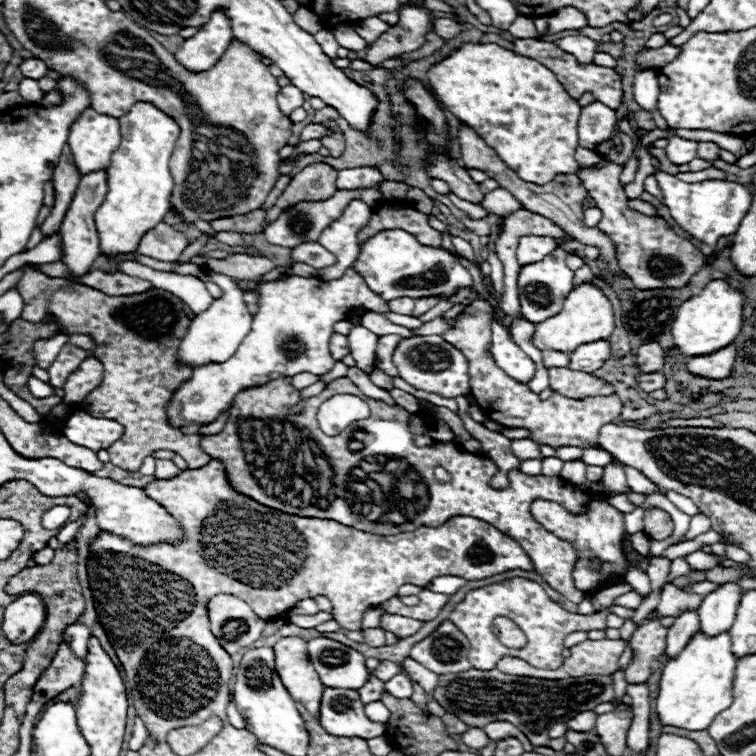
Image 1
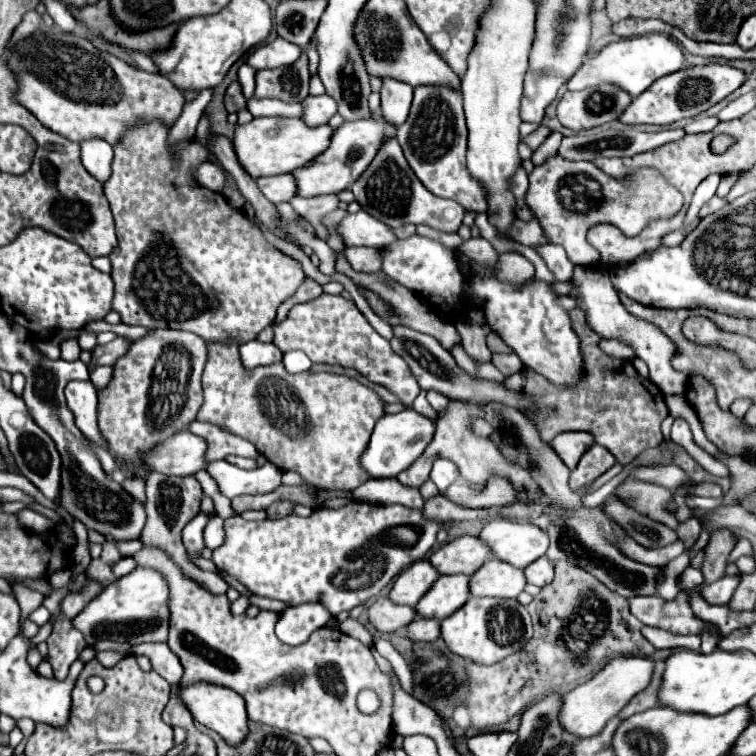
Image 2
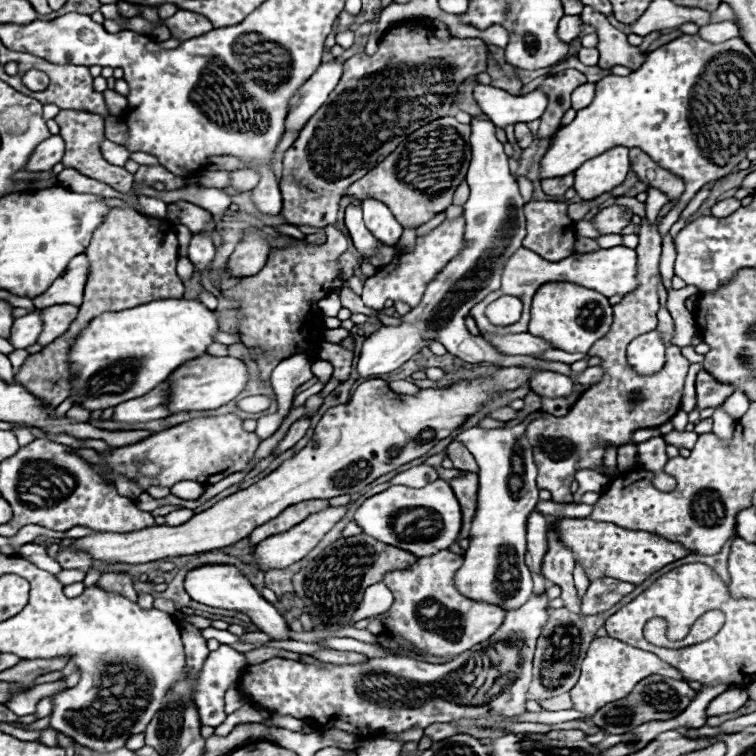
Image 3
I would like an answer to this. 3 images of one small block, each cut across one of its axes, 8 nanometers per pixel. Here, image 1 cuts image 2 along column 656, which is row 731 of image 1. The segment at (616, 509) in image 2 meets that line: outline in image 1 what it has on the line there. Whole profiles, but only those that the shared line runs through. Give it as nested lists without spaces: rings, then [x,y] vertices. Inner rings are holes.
[[[466,670],[460,674],[438,674],[438,686],[430,694],[446,712],[458,716],[468,726],[484,728],[494,720],[512,722],[524,730],[534,746],[547,747],[550,742],[548,728],[556,722],[566,722],[574,714],[592,710],[602,702],[614,702],[612,676],[584,676],[564,680],[538,680],[538,678],[512,678],[500,670]]]

